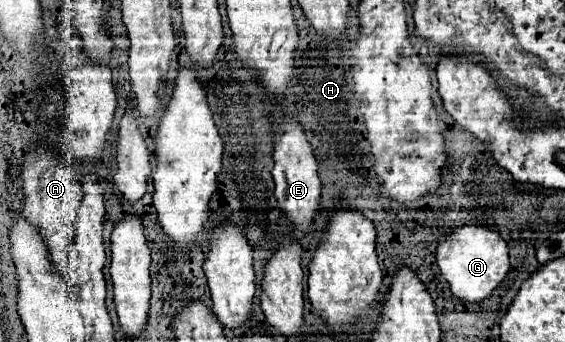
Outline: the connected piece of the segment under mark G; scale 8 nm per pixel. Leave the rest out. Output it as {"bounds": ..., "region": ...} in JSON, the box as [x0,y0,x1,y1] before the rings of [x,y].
{"bounds":[436,225,508,303],"region":[[[460,225],[452,233],[438,237],[436,261],[452,287],[452,293],[462,297],[468,303],[480,303],[500,285],[506,277],[508,265],[508,245],[506,241],[492,229],[484,225]]]}

